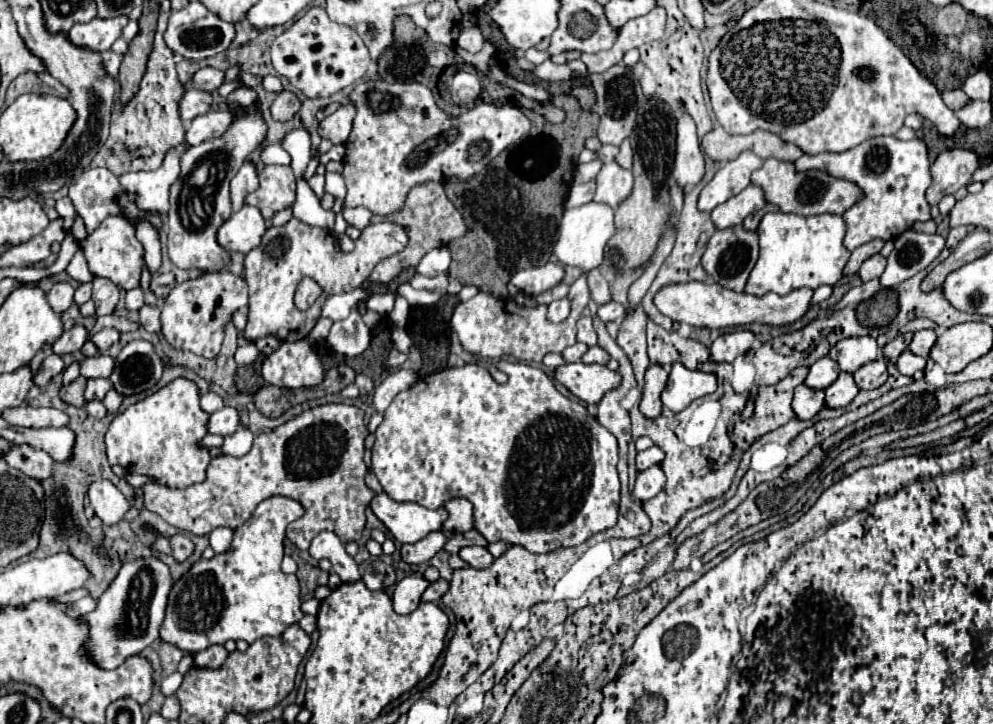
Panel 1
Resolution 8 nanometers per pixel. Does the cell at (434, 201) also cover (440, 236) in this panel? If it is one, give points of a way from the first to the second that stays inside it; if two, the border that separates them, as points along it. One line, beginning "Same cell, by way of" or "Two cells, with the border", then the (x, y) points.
Same cell, by way of (432, 220)

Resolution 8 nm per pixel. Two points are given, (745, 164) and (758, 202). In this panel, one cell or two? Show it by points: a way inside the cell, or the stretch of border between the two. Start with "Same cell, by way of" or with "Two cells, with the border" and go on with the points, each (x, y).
Two cells, with the border (710, 213), (719, 204), (723, 204), (730, 197), (736, 196), (751, 184)

